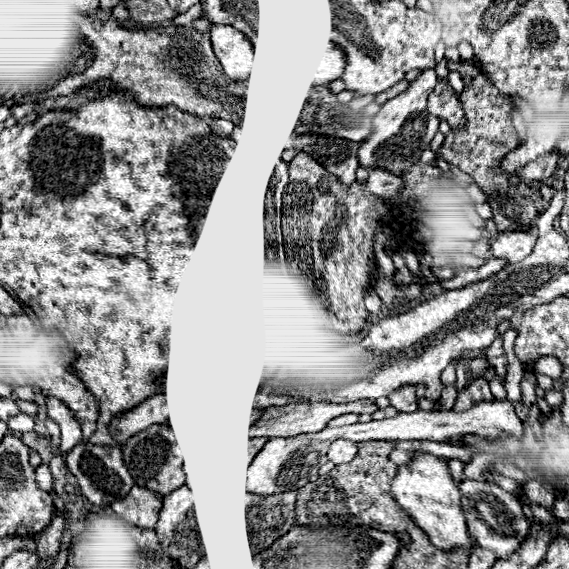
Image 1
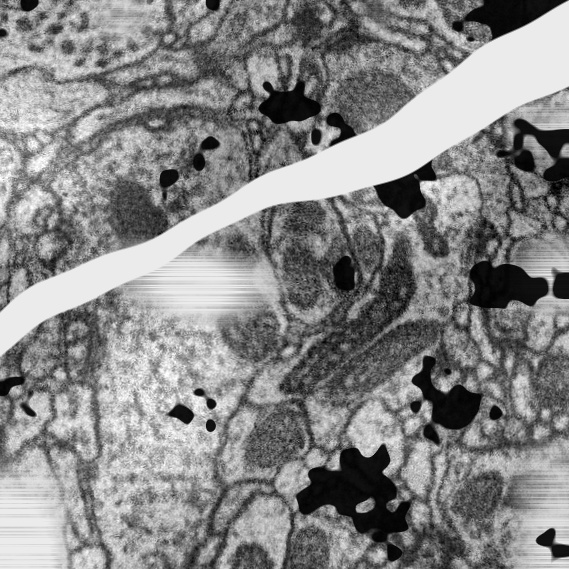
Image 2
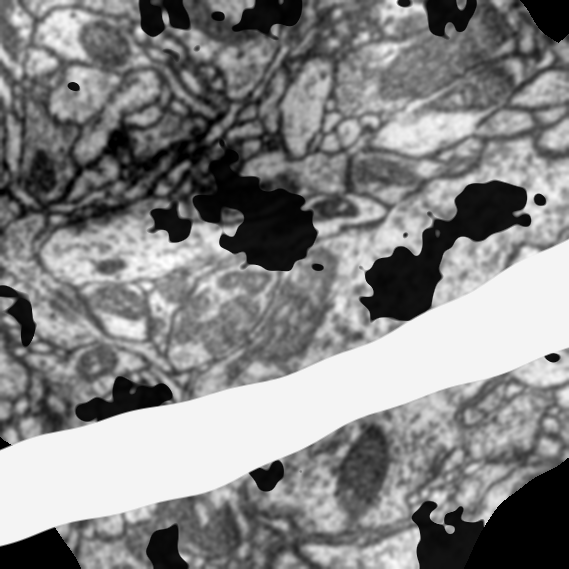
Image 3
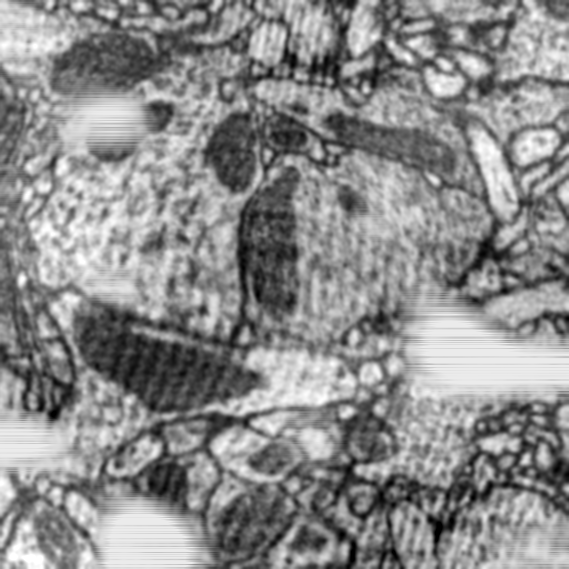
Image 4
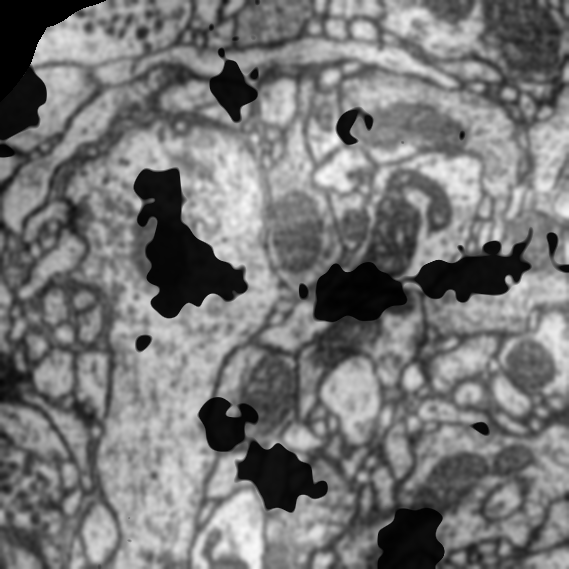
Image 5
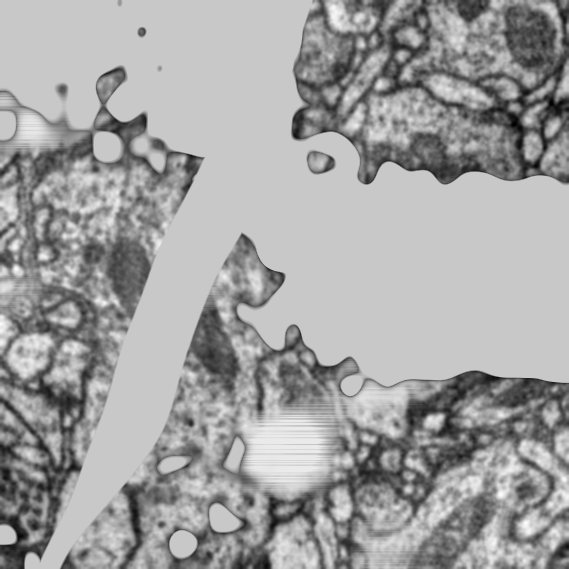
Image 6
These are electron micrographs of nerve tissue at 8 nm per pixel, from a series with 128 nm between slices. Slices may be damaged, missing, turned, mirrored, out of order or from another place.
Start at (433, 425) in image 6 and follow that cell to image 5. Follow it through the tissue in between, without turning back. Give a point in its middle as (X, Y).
(413, 378)

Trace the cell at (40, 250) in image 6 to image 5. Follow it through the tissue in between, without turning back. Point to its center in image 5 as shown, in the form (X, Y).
(71, 247)

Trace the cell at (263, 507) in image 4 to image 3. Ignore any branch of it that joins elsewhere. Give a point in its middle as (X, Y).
(554, 86)

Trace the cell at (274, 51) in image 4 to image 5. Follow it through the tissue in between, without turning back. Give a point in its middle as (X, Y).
(278, 97)

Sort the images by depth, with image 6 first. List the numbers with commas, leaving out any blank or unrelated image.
6, 5, 2, 3, 1, 4

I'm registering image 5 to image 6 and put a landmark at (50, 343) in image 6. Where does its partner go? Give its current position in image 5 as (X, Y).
(88, 352)

